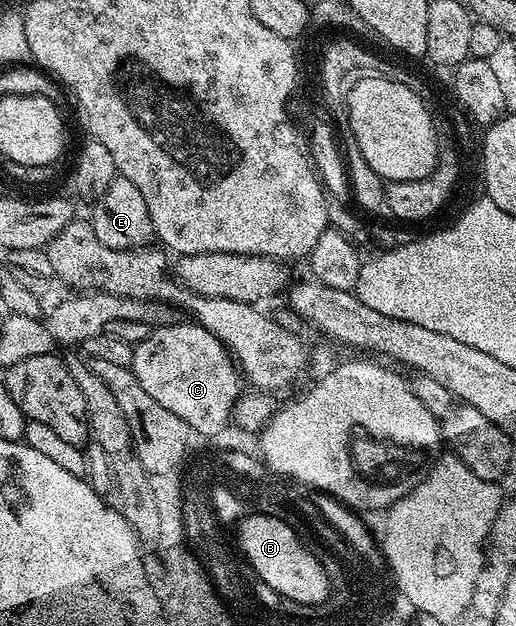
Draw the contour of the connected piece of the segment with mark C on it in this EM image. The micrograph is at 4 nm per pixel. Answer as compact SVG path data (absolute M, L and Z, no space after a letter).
M193 320L151 329L143 342L134 346L132 367L140 388L180 416L199 436L209 436L231 425L234 405L244 393L244 379L224 343L208 328Z

